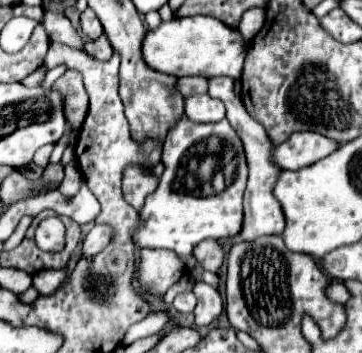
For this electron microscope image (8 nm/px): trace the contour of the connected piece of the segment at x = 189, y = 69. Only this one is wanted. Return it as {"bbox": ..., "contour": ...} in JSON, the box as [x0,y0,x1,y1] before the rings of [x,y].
{"bbox":[143,16,247,80],"contour":[[[191,16],[191,18],[175,18],[171,22],[163,22],[155,32],[147,32],[143,40],[145,62],[153,70],[159,70],[163,74],[173,74],[177,78],[229,76],[233,80],[239,80],[245,56],[247,56],[247,42],[239,34],[239,30],[229,28],[211,16]]]}

